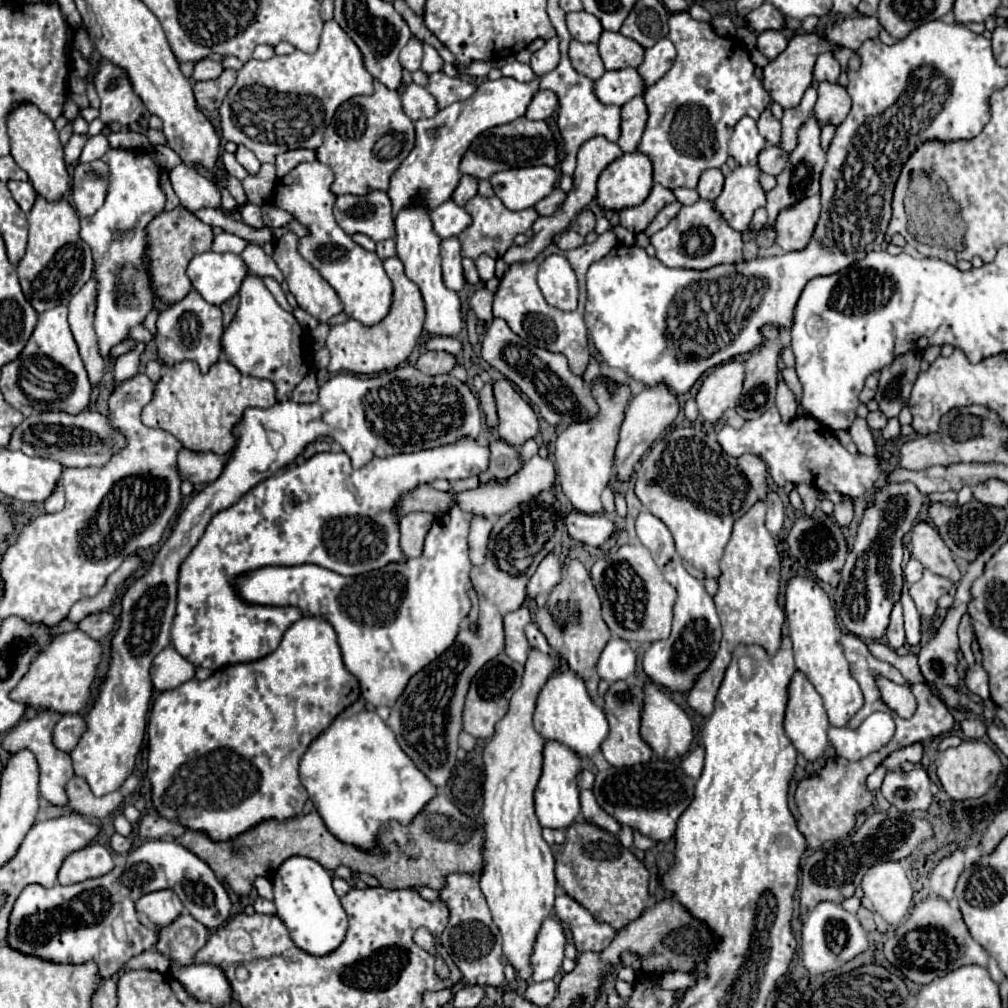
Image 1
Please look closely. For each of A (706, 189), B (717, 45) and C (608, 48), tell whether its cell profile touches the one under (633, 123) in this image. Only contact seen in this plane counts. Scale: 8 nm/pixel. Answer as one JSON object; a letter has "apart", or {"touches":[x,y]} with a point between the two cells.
{"A":"apart","B":{"touches":[645,122]},"C":"apart"}

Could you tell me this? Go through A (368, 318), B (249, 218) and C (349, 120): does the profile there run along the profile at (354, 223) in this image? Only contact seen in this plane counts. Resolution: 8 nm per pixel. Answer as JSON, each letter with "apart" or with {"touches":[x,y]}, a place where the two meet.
{"A":{"touches":[337,222]},"B":"apart","C":{"touches":[363,194]}}

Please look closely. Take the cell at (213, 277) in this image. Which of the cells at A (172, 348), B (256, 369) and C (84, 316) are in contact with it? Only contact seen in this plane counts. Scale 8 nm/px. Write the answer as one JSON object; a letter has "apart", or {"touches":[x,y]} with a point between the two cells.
{"A":{"touches":[205,299]},"B":{"touches":[241,282]},"C":"apart"}

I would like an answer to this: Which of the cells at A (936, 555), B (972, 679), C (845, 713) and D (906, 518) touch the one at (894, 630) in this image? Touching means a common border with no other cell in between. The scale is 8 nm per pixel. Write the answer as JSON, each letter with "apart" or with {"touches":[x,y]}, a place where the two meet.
{"A":"apart","B":"apart","C":"apart","D":{"touches":[889,618]}}

